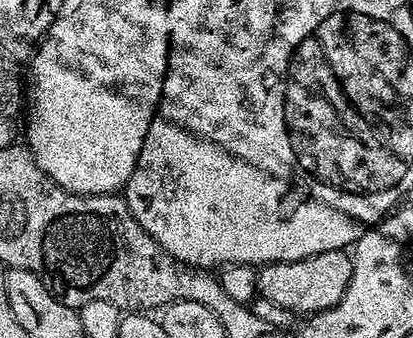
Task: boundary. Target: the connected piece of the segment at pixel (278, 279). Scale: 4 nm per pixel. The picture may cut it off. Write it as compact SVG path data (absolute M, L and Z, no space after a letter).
M336 248L302 260L260 265L257 272L257 290L260 299L275 302L275 306L283 306L283 310L291 314L312 314L336 306L351 282L352 273L352 255Z

